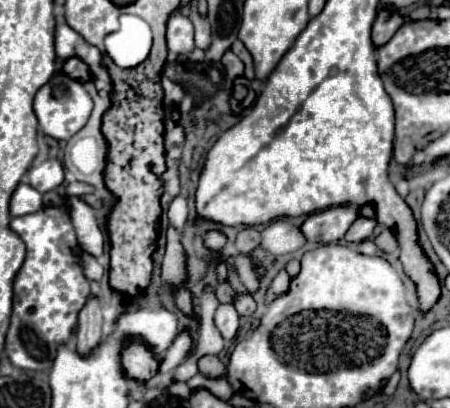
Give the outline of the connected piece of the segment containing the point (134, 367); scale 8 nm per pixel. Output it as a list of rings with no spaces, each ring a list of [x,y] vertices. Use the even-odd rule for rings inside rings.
[[[135,340],[123,350],[123,368],[129,378],[143,382],[157,372],[157,360],[149,348]]]

